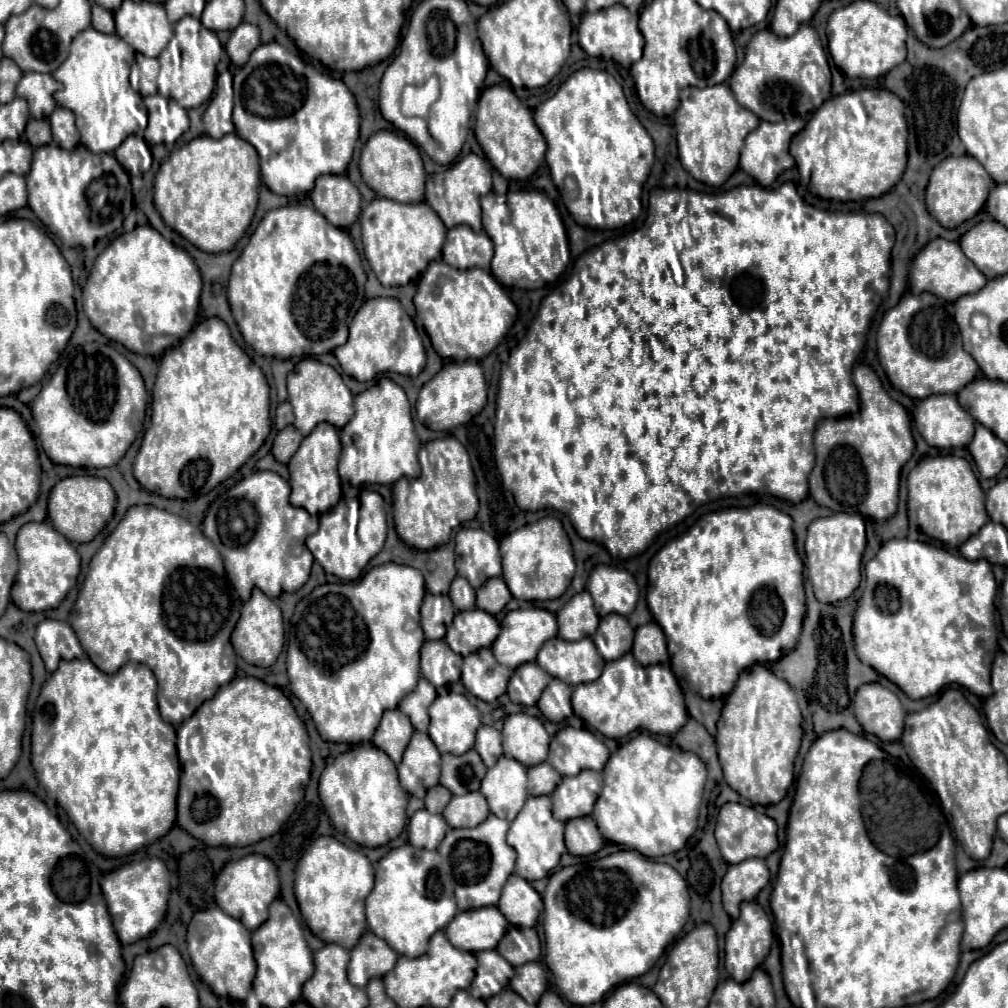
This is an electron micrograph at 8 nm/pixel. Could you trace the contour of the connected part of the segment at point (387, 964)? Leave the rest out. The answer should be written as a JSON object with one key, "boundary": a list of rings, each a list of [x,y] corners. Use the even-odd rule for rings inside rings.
{"boundary":[[[365,932],[351,950],[351,962],[347,968],[349,982],[363,988],[371,978],[381,978],[389,972],[395,962],[397,952],[373,932]]]}

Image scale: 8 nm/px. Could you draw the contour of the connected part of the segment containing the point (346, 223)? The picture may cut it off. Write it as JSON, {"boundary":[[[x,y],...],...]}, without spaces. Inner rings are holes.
{"boundary":[[[319,176],[311,192],[315,208],[337,228],[349,228],[361,210],[361,194],[345,176]]]}

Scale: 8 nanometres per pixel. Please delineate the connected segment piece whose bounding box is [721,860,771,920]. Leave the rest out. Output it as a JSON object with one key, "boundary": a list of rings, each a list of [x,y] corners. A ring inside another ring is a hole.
{"boundary":[[[743,860],[741,864],[729,866],[721,882],[723,908],[727,914],[735,920],[739,904],[743,900],[755,900],[759,890],[769,884],[769,878],[771,874],[765,866],[765,860]]]}

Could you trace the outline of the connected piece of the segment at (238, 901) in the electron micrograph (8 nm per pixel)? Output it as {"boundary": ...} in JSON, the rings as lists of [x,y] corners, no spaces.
{"boundary":[[[249,854],[225,864],[215,882],[217,906],[229,916],[241,920],[241,924],[245,924],[247,930],[255,930],[267,920],[267,908],[277,896],[279,896],[277,866],[261,854]]]}

